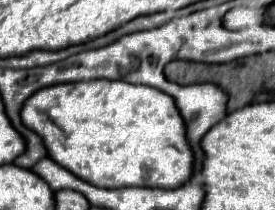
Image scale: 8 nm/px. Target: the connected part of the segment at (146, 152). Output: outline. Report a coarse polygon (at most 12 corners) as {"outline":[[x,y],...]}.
{"outline":[[148,85],[36,91],[22,121],[96,187],[182,187],[174,99]]}

